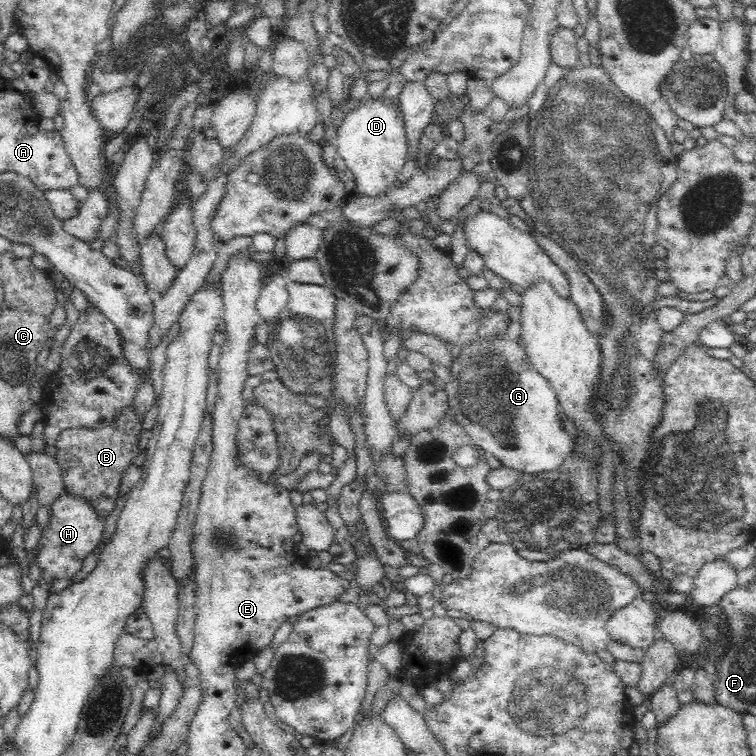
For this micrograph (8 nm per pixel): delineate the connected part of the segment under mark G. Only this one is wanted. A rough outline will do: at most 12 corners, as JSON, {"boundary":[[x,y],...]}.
{"boundary":[[521,323],[458,345],[445,389],[472,444],[520,474],[571,453]]}

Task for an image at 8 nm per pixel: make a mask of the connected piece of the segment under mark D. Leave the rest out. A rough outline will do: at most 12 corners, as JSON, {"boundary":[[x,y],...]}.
{"boundary":[[364,100],[337,129],[354,194],[386,196],[407,158],[392,102]]}

